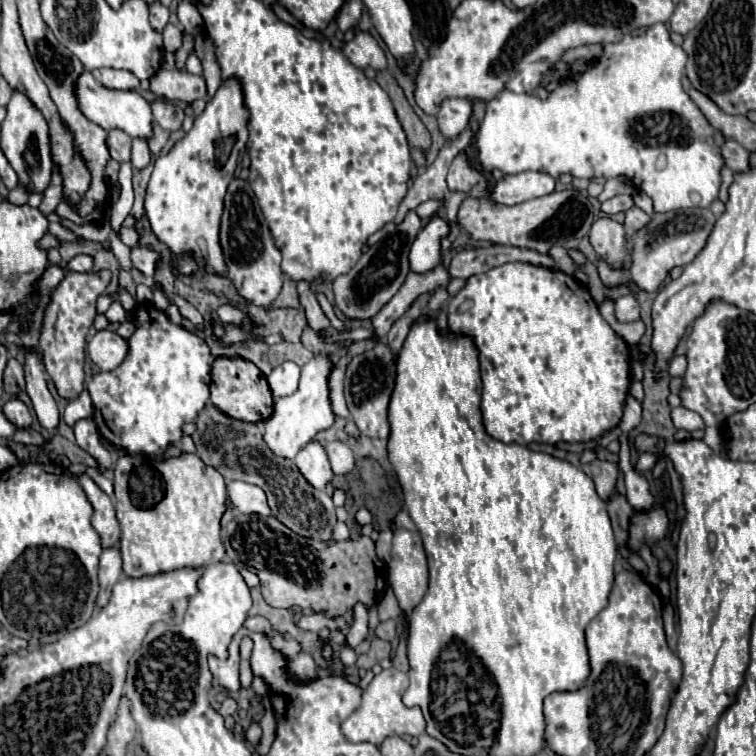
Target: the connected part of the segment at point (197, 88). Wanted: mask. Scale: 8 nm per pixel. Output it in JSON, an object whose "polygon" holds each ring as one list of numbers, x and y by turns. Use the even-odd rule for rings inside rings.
{"polygon":[[159,70,151,78,151,92,163,100,179,100,191,104,193,100,207,98,205,78,181,70]]}

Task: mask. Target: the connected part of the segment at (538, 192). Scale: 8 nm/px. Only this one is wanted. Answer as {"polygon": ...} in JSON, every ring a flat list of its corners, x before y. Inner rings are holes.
{"polygon":[[523,172,515,176,505,176,493,186,491,200,513,206,531,198,539,198,555,192,555,184,557,184,557,178,553,178,547,172]]}

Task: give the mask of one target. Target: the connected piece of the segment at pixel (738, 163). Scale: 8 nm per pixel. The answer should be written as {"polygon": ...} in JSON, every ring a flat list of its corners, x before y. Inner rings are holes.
{"polygon":[[725,140,723,158,727,168,731,168,735,174,743,174,749,170,749,152,735,140]]}

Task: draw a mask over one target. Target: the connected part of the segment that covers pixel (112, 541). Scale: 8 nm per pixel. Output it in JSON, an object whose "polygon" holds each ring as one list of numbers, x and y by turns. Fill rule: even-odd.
{"polygon":[[83,474,79,478,79,484,83,488,83,492,87,494,87,500,93,506,93,528,99,532,101,536,101,544,103,548,107,546,117,546,119,542,119,522,115,518,115,508,109,500,109,496,87,476]]}

